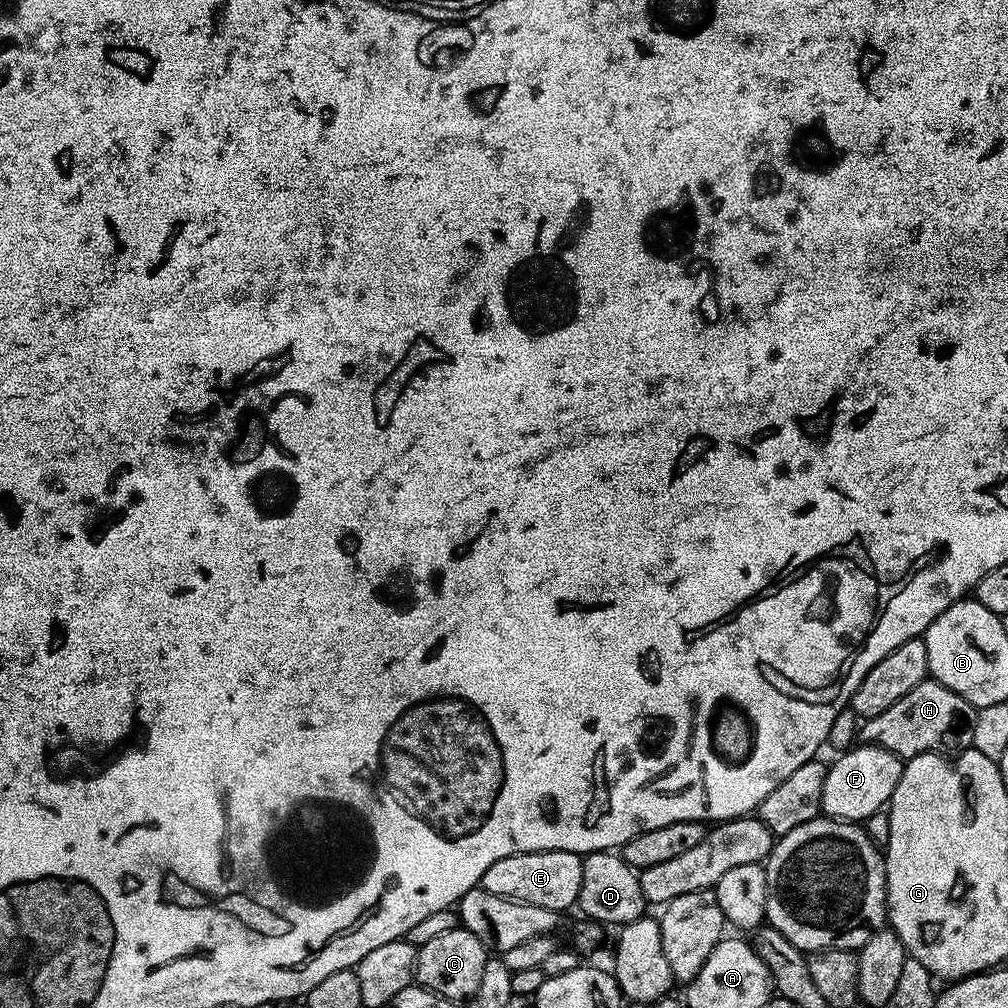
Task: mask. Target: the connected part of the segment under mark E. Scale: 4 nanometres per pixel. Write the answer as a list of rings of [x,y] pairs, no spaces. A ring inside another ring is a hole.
[[[519,852],[494,862],[494,866],[490,866],[490,870],[482,874],[479,887],[485,888],[490,894],[521,900],[534,906],[546,906],[546,910],[554,910],[560,914],[563,913],[563,908],[568,908],[571,904],[573,907],[580,899],[583,865],[581,853],[578,852]]]

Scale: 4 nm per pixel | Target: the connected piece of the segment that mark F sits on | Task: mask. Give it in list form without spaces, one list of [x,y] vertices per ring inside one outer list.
[[[863,742],[839,753],[833,760],[836,761],[828,764],[826,782],[822,786],[820,810],[831,819],[849,822],[866,821],[870,814],[881,811],[887,805],[898,786],[898,778],[902,778],[905,765],[905,761],[890,750]]]

